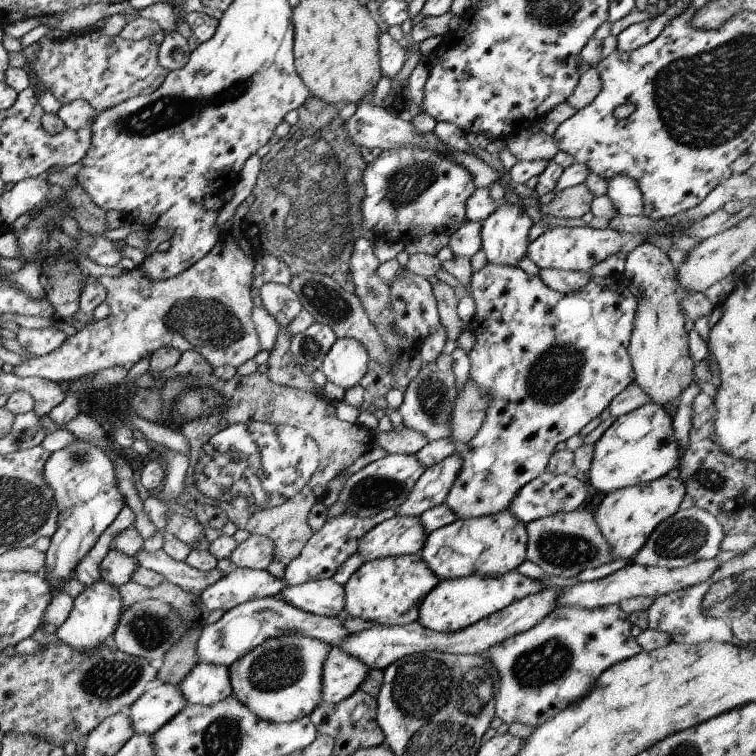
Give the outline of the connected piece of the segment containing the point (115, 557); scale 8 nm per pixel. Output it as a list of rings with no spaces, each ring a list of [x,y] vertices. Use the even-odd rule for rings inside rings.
[[[109,549],[99,563],[99,574],[101,580],[108,585],[119,588],[130,580],[137,567],[139,564],[135,558],[121,554],[115,549]]]

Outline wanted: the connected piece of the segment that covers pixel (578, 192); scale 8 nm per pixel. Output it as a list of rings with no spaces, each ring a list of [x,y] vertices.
[[[584,183],[567,187],[555,194],[547,204],[541,204],[540,213],[554,219],[579,220],[590,210],[591,201],[594,199],[592,192]]]

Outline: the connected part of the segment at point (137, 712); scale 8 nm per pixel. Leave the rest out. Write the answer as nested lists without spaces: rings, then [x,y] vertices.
[[[155,682],[125,712],[129,715],[134,733],[153,735],[156,730],[159,730],[167,721],[170,721],[187,703],[179,685]]]

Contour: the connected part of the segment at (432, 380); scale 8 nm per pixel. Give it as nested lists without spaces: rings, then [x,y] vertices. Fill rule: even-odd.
[[[439,353],[432,361],[422,363],[417,374],[402,391],[402,401],[397,408],[402,423],[407,428],[422,432],[427,442],[450,438],[448,420],[456,397],[451,364],[453,364],[451,355]]]

